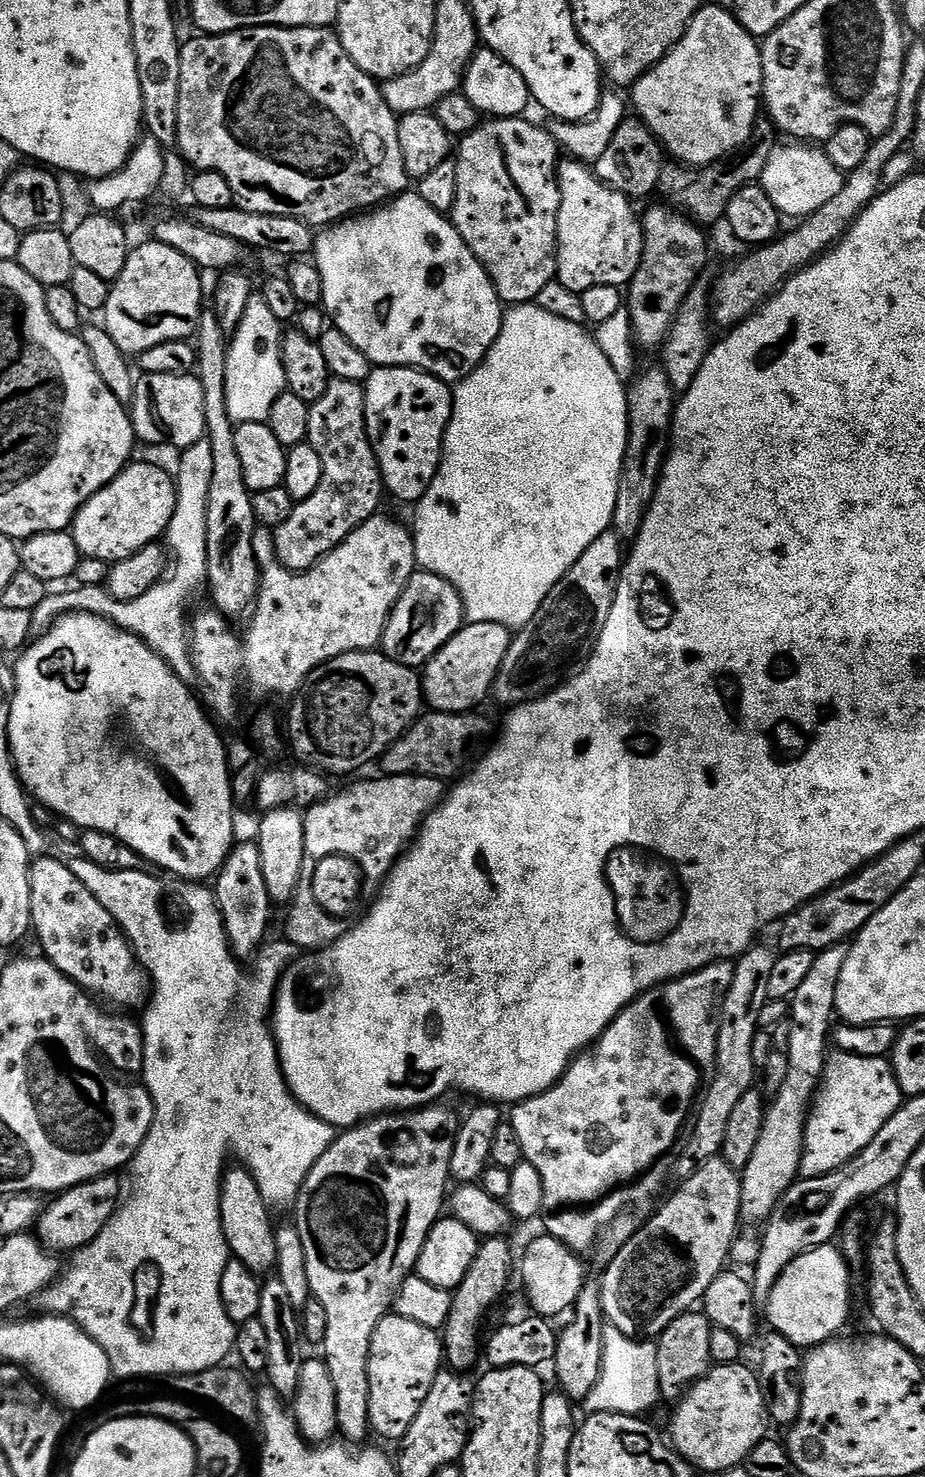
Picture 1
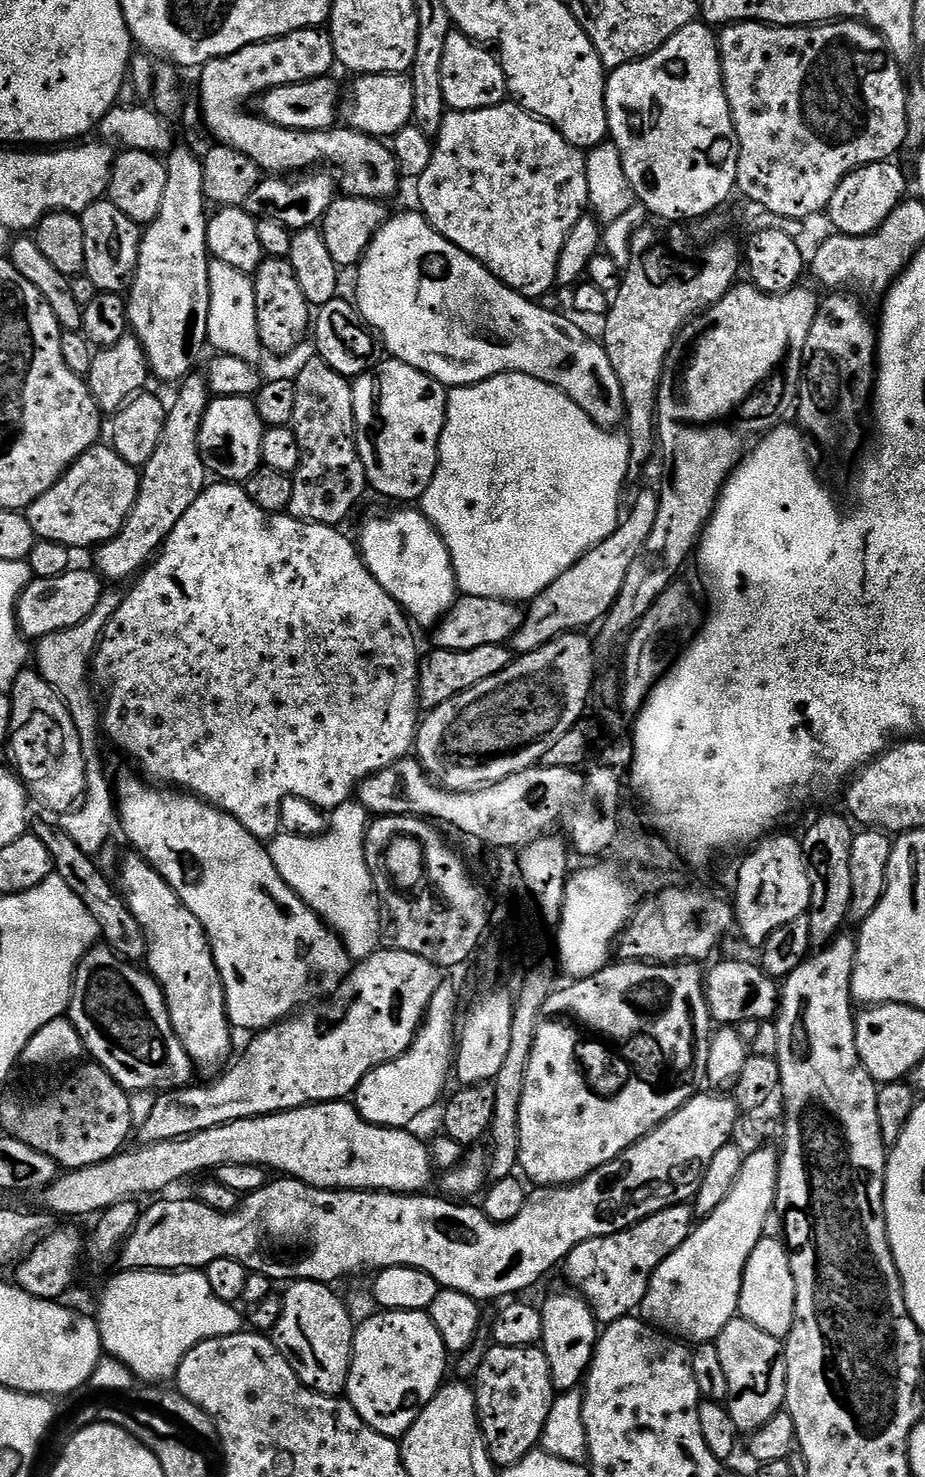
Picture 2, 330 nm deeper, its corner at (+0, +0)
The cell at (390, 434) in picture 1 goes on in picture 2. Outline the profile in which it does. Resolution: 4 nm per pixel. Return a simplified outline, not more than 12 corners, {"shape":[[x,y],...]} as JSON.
{"shape":[[384,358],[355,377],[368,488],[416,502],[436,473],[448,392]]}

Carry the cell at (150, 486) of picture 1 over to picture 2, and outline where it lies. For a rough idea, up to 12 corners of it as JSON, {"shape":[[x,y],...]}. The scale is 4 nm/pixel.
{"shape":[[100,442],[26,515],[37,538],[92,550],[119,534],[137,465]]}

